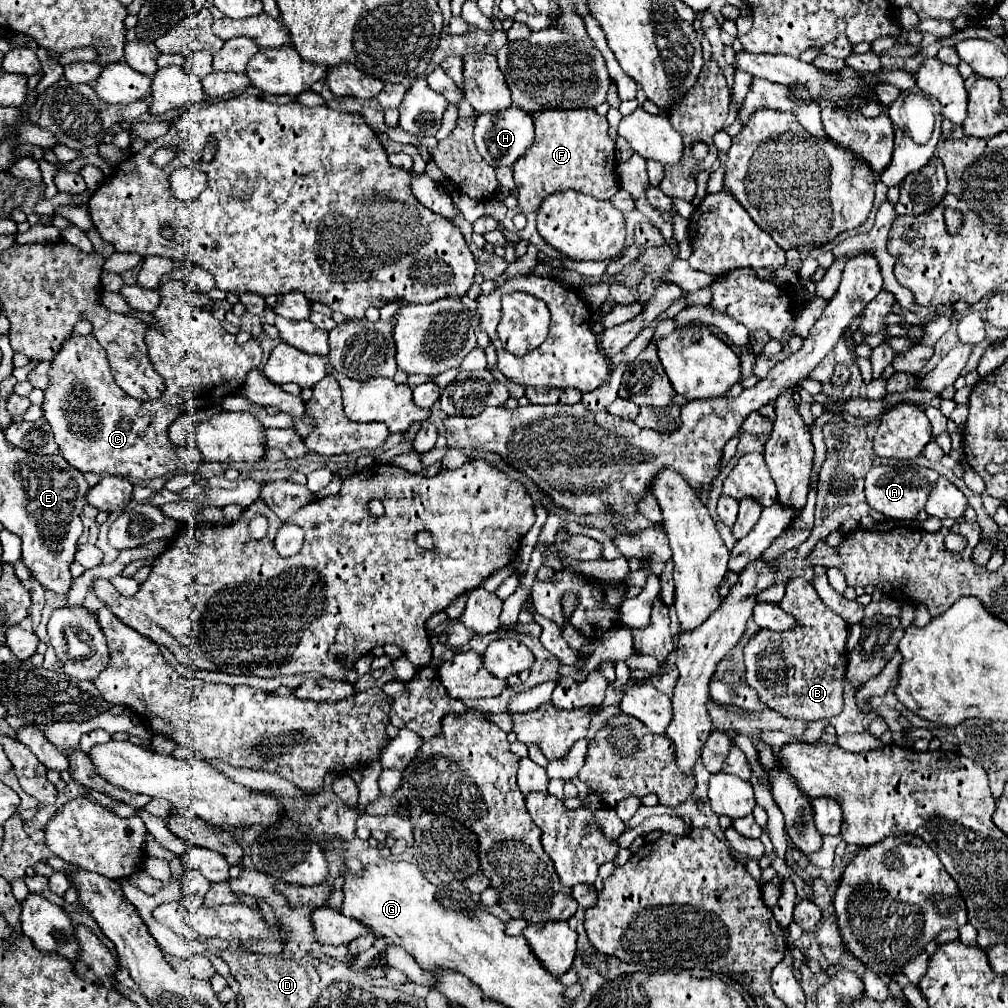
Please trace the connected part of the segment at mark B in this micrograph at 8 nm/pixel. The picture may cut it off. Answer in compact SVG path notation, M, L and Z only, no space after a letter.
M803 577L788 583L780 605L796 619L796 627L784 633L762 629L748 641L744 647L746 683L782 717L818 721L842 713L848 623L820 603L816 590Z

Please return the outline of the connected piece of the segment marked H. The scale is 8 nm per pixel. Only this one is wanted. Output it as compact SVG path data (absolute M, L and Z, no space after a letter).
M508 107L504 111L492 111L476 117L476 127L474 127L474 143L478 153L492 165L492 167L502 167L502 165L512 165L524 151L532 145L534 139L534 125L532 117L524 113L520 107Z

